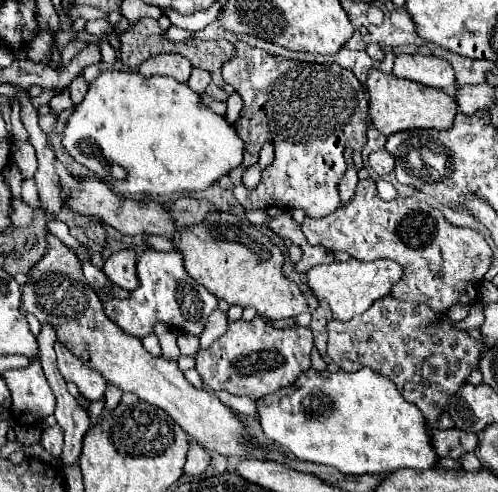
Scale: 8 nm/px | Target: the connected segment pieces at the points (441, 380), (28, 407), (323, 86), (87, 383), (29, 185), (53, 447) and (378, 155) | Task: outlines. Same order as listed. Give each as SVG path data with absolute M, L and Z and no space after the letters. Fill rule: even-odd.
M390 296L376 300L366 312L348 322L330 320L326 332L326 354L334 364L346 372L354 372L356 366L370 366L384 374L408 402L424 412L428 426L438 422L448 398L466 382L482 354L482 342L464 330L452 328L452 320L446 314L434 314L428 306Z
M32 360L26 368L6 370L2 376L10 388L12 414L18 424L32 426L54 414L56 396L52 394L38 360Z
M244 42L236 44L236 58L222 66L224 82L230 84L242 98L240 118L234 122L234 128L244 142L244 160L240 166L228 172L234 184L234 196L246 210L266 210L270 206L282 208L302 208L306 216L324 218L342 206L338 184L346 172L344 150L352 150L354 168L364 168L362 164L362 148L366 144L366 128L368 128L368 102L364 96L364 88L352 70L346 70L338 64L312 64L286 60L282 56L272 56L260 48L252 48ZM266 142L274 144L274 162L262 170L262 180L256 188L248 190L242 184L242 174L248 166L258 162L258 154Z
M56 344L56 354L58 354L58 368L60 374L74 382L80 390L80 394L84 394L90 402L102 400L108 382L104 380L104 376L96 370L92 370L88 364L84 364L80 358L76 358L74 354L70 354L70 350L66 350L66 346Z
M33 178L24 179L22 182L21 198L26 204L42 211L38 191Z
M56 424L56 426L50 426L42 432L42 438L40 438L40 444L46 452L50 452L52 456L60 456L62 452L62 442L64 442L64 436L62 436L62 428Z
M378 150L372 152L368 156L368 166L378 174L378 176L386 176L390 172L394 172L394 158L386 152L386 150Z

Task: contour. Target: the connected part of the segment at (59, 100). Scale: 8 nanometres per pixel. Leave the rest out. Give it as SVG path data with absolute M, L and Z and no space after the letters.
M64 88L60 94L56 94L52 100L50 100L50 108L52 108L52 114L56 116L60 110L66 110L66 108L72 108L72 100L70 100L70 92L68 88Z

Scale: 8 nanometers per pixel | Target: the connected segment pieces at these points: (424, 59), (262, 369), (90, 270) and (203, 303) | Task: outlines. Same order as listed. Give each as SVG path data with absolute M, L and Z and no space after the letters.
M398 54L392 70L398 78L408 78L432 88L452 88L456 82L454 68L448 60L422 54Z
M256 316L252 322L230 322L224 336L196 354L196 370L204 384L214 392L226 390L234 396L248 396L258 400L266 394L290 386L302 372L310 370L312 348L314 336L310 328L298 324L292 328L274 328Z
M84 262L84 264L82 264L82 270L84 270L84 276L86 276L86 280L90 282L90 286L94 286L96 290L100 290L102 284L104 284L104 288L110 292L110 282L108 282L106 276L102 274L102 270L98 270L92 262Z
M144 250L144 256L138 260L138 278L140 288L132 292L130 298L118 300L114 294L110 294L110 300L104 302L106 316L132 336L144 338L152 332L154 322L158 320L168 324L172 330L200 336L208 322L208 316L218 308L218 298L186 274L186 270L182 268L182 256L178 252Z

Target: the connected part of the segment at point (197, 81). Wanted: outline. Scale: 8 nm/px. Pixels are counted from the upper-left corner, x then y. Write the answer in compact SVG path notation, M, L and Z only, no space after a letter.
M192 68L188 86L190 86L196 94L202 94L208 84L210 84L210 72L206 72L206 70L202 70L202 68Z

